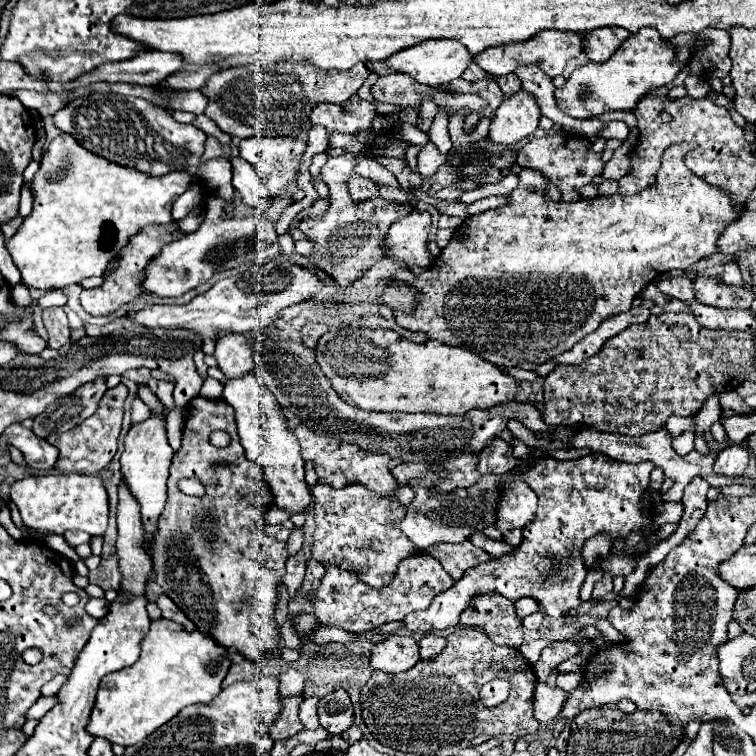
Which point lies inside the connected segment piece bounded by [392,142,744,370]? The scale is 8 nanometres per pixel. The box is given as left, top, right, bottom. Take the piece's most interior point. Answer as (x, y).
(560, 268)

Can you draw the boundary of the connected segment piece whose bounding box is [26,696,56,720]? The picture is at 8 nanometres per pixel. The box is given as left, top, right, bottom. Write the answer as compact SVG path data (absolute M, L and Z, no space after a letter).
M40 696L40 700L26 712L26 720L40 720L54 704L56 704L56 698L54 696L48 696L48 698Z

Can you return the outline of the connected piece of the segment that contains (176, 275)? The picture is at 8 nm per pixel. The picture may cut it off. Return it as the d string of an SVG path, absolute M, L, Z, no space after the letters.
M218 196L203 199L206 218L200 228L180 240L166 244L158 256L148 262L148 268L142 278L142 288L156 296L180 296L198 284L210 280L212 274L236 268L242 262L266 262L266 256L278 254L278 240L272 226L272 220L260 216L242 218L242 220L224 220L222 218L223 200Z

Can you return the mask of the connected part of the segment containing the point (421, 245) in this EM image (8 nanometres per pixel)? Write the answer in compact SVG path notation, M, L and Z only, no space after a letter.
M414 208L410 214L390 226L386 232L388 254L402 262L402 266L422 266L430 262L426 238L432 224L430 212Z

